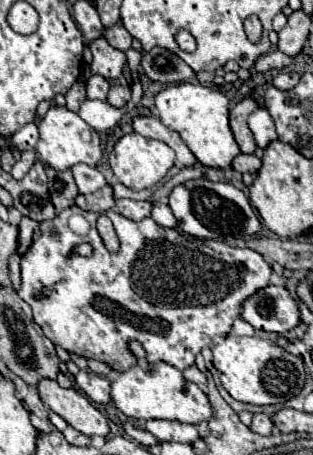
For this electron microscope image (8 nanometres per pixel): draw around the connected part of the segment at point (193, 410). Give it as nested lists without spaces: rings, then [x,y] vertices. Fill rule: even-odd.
[[[137,362],[137,366],[121,372],[111,384],[111,398],[119,412],[133,420],[149,420],[149,418],[163,418],[163,420],[179,420],[187,424],[207,422],[213,414],[207,394],[193,382],[187,382],[175,366],[167,362],[147,364]],[[151,370],[151,372],[147,372]]]

